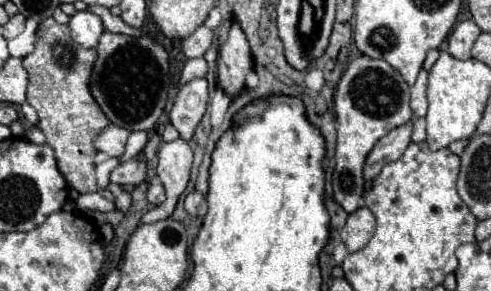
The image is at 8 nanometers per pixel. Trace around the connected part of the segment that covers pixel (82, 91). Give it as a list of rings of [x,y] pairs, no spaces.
[[[47,18],[39,24],[35,34],[35,50],[23,58],[23,66],[29,72],[27,102],[37,110],[39,128],[55,150],[61,174],[79,194],[97,192],[93,162],[97,150],[93,140],[111,124],[89,90],[89,78],[95,60],[97,50],[75,44],[69,36],[69,28],[65,24],[57,24],[53,18]]]

